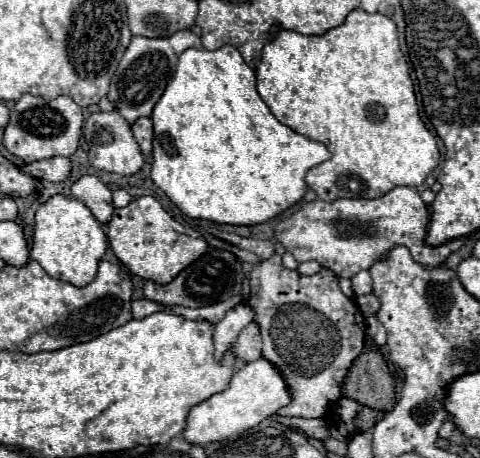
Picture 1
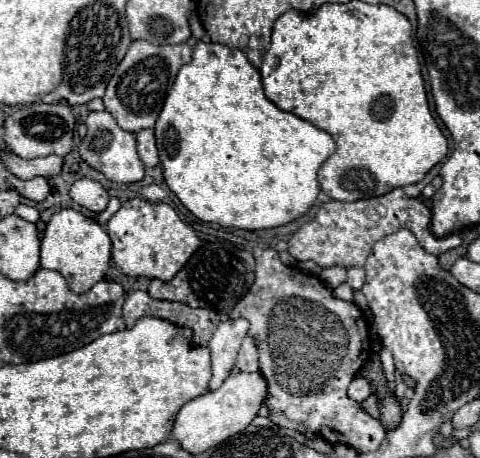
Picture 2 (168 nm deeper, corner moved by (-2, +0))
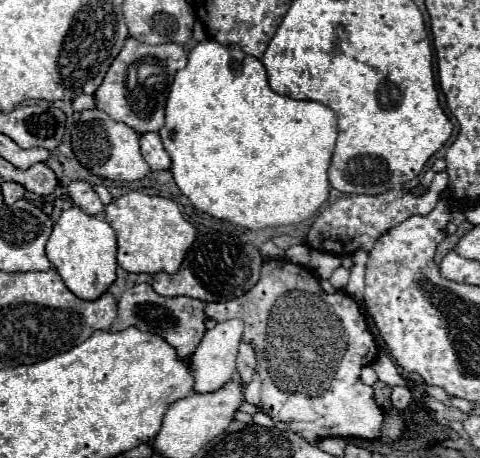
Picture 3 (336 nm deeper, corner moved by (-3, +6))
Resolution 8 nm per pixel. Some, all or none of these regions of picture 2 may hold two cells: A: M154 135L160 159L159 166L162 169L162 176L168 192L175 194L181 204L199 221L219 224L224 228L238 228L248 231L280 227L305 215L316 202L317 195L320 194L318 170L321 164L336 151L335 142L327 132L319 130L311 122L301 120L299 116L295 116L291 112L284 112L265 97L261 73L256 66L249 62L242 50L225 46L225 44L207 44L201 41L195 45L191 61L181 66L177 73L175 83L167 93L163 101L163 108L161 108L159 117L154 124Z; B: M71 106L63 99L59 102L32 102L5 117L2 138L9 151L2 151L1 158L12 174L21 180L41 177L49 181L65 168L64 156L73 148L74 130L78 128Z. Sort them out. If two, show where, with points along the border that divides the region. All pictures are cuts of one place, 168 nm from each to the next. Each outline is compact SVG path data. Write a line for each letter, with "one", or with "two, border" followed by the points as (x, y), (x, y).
A: one
B: two, border (9, 150), (26, 159), (53, 153), (63, 157)

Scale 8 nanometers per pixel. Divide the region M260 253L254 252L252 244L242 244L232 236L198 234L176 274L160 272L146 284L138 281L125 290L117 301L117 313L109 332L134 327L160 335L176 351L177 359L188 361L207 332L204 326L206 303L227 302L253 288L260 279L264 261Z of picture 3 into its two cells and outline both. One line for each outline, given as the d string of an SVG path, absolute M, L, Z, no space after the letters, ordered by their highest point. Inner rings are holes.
M198 234L176 274L160 272L149 281L159 296L189 296L204 303L227 302L242 296L258 283L264 261L260 253L254 252L252 244L242 244L232 236Z
M138 281L133 287L127 288L117 301L117 313L109 332L120 332L134 327L140 331L160 335L161 339L166 340L173 351L176 351L177 359L188 361L207 332L204 326L204 307L206 303L202 300L189 296L159 296L150 281L146 281L146 284Z

